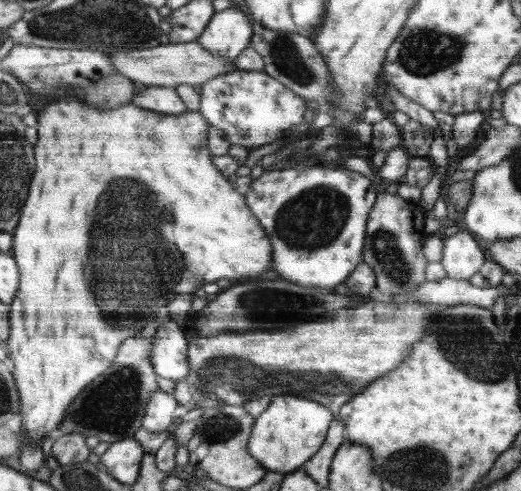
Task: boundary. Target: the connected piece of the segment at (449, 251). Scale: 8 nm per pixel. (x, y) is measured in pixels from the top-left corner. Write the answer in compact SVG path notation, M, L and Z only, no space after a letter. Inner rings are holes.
M460 230L452 237L443 237L443 265L446 275L469 280L488 259L484 245L472 233Z

